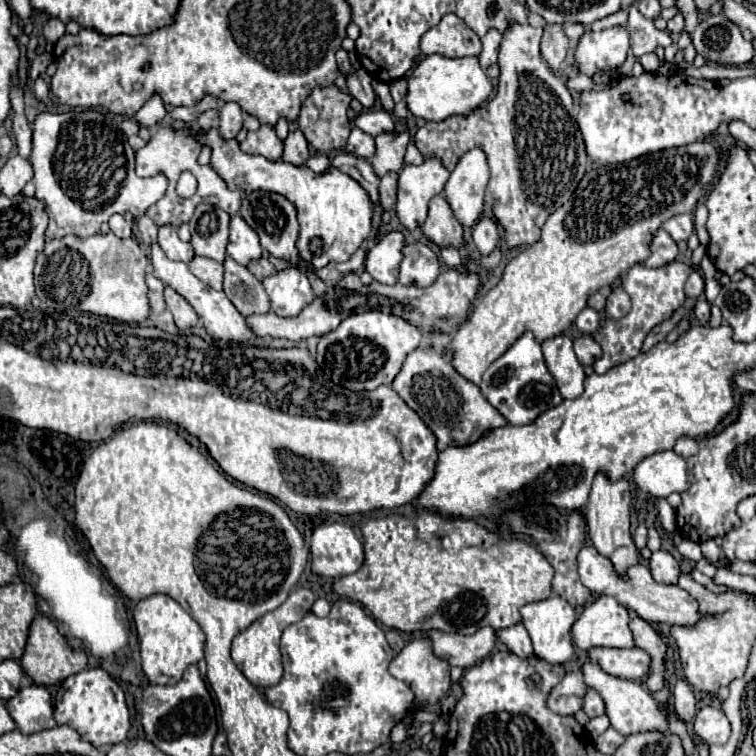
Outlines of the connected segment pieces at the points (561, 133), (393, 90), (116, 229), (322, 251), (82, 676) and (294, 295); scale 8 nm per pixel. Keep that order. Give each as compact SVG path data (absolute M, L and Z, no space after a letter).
M514 20L508 22L508 28L502 34L500 54L498 54L498 88L496 94L482 106L478 106L474 112L466 116L452 116L448 122L452 126L452 138L446 138L446 120L442 122L426 122L414 136L416 148L422 152L424 158L438 156L442 164L452 170L454 162L458 158L478 146L488 156L490 166L490 182L486 188L486 204L492 208L496 220L504 226L506 232L506 244L522 246L532 244L540 238L540 228L546 222L546 218L560 208L564 202L570 200L574 194L578 180L582 180L586 172L586 146L574 116L574 98L566 84L554 76L554 72L546 66L546 62L540 58L540 38L544 28L542 26L530 26L530 24L518 24Z
M398 78L390 84L390 94L394 98L394 102L400 102L406 96L406 78Z
M114 214L114 216L108 220L108 224L110 224L110 230L112 230L116 236L120 236L120 238L132 236L132 232L130 232L130 224L128 224L120 214Z
M208 130L200 136L200 142L212 148L210 166L222 176L230 190L276 192L296 206L300 222L298 252L312 268L324 268L330 262L346 262L368 238L374 214L372 200L356 180L342 174L338 168L328 168L322 174L316 174L308 166L294 166L282 160L270 162L262 156L250 156L240 150L236 140L222 140L218 130Z
M90 668L74 674L62 682L54 704L56 724L66 724L82 734L92 746L108 750L110 746L126 740L130 730L130 712L122 688L102 668Z
M300 268L274 272L262 280L262 286L278 316L298 316L316 298Z

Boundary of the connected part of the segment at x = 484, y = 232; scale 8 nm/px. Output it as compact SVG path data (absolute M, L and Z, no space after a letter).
M482 216L474 224L472 236L474 236L474 244L480 250L480 254L490 254L498 242L498 226L490 216Z

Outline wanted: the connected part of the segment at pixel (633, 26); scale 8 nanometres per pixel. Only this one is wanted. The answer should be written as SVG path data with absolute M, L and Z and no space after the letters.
M634 6L628 10L628 14L630 18L628 18L626 30L630 34L630 48L636 58L640 58L646 52L654 52L656 46L666 48L668 44L672 44L672 36L668 32L656 30L652 20L642 18L642 14Z

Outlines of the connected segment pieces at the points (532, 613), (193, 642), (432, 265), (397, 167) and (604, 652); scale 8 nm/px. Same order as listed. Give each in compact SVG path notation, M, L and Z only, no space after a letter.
M550 596L546 600L540 602L530 602L526 606L520 608L522 614L522 624L530 634L532 646L534 646L534 654L542 660L546 660L548 664L564 664L566 660L572 658L574 654L574 644L570 638L570 626L576 618L574 606L570 606L564 598L560 596Z
M154 594L140 600L134 608L134 624L140 638L142 670L152 684L174 684L182 678L186 666L198 664L204 658L204 632L192 616L166 594Z
M414 242L404 248L404 260L400 264L400 278L398 282L404 286L418 286L418 288L428 288L436 282L440 276L440 260L438 254L422 244Z
M396 120L392 132L376 136L376 154L372 156L374 172L384 176L386 172L400 172L404 166L404 152L410 142L410 130L406 120Z
M590 648L588 658L606 674L626 680L644 678L650 666L650 656L640 648Z

